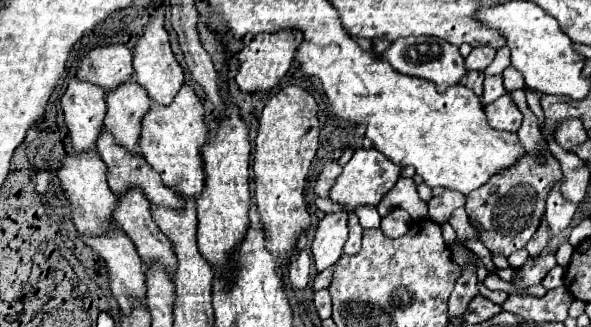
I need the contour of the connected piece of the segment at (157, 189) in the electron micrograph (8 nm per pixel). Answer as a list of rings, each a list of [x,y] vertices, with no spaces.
[[[102,132],[100,134],[100,140],[98,140],[98,154],[100,158],[104,160],[104,164],[108,166],[108,184],[112,188],[112,192],[116,192],[116,196],[124,196],[128,190],[132,188],[138,188],[146,194],[146,198],[156,204],[156,206],[168,206],[168,208],[176,208],[180,210],[184,206],[184,200],[172,192],[170,188],[166,188],[162,182],[160,182],[160,176],[156,172],[152,172],[152,168],[146,164],[144,158],[140,156],[132,156],[128,150],[124,150],[122,146],[118,146],[112,138],[110,132]]]

